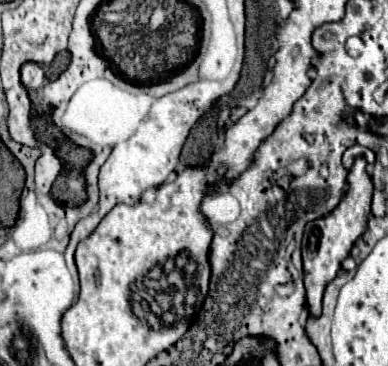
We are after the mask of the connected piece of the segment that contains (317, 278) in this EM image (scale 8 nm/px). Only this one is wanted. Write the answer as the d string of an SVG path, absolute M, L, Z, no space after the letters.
M360 155L354 159L354 165L348 171L346 183L348 189L344 197L340 199L338 207L324 215L322 219L314 219L306 225L304 229L304 239L302 239L302 261L304 261L304 285L306 285L306 301L310 315L318 317L322 311L322 293L326 285L336 277L340 271L340 263L348 257L354 241L364 233L366 229L366 219L370 215L370 203L372 203L372 179L366 171L366 159Z

